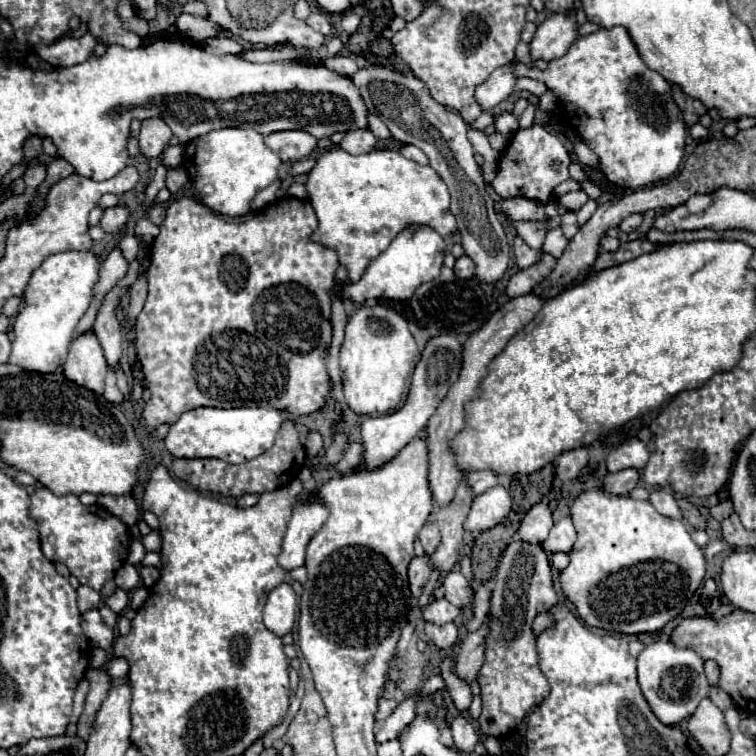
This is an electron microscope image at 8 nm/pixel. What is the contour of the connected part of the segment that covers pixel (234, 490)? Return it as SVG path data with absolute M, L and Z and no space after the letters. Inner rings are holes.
M287 419L287 421L283 421L283 425L275 437L275 445L269 451L261 453L259 457L255 457L243 465L231 465L221 459L175 459L173 473L181 481L187 481L191 487L195 487L199 491L211 491L211 493L219 493L225 497L241 497L245 493L261 495L265 491L275 491L283 485L289 485L299 475L299 469L305 459L307 459L307 453L299 441L299 433L297 433L293 421Z

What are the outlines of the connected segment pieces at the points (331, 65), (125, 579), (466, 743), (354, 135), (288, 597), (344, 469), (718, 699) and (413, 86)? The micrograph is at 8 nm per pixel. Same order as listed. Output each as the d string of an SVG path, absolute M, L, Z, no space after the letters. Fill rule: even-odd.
M343 55L327 57L327 59L323 59L319 65L323 65L323 67L327 67L327 69L331 69L333 73L347 75L347 77L351 77L351 75L359 69L359 67L357 67L357 63L355 63L351 57L343 57Z
M125 563L125 565L121 565L121 569L118 569L115 576L114 581L118 588L122 588L127 592L135 589L140 580L140 574L138 568L131 563Z
M457 715L453 719L451 733L453 733L453 739L455 739L455 747L463 753L471 753L475 743L479 741L479 733L477 733L473 719L465 717L465 715Z
M355 129L345 133L345 137L341 139L339 147L351 155L361 155L361 153L369 153L375 149L375 135L369 129Z
M281 583L267 595L263 607L265 627L275 635L283 637L293 629L295 617L297 617L297 595L289 583Z
M351 443L343 455L343 459L335 465L341 473L351 473L355 469L359 469L359 465L363 463L363 447L361 443Z
M655 641L647 645L637 657L637 675L651 711L665 725L679 723L681 719L693 715L703 697L711 697L719 709L733 707L733 701L725 691L707 685L701 657L689 649L677 649L671 641Z
M391 65L361 67L351 79L359 89L369 113L377 115L389 127L393 139L423 149L431 161L431 167L443 177L451 193L451 213L459 225L461 245L477 265L475 279L483 283L495 283L501 279L509 265L509 245L499 215L493 209L495 201L489 197L485 181L479 173L479 165L475 163L475 151L467 139L465 121L457 113L447 111L441 103L433 101L427 85L421 79L415 75L403 75Z

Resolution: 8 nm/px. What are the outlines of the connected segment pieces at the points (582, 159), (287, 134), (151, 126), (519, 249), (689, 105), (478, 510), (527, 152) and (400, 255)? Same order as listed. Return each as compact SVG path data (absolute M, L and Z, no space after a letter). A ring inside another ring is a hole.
M583 141L575 143L575 155L577 155L579 163L583 163L583 165L591 165L591 167L597 165L597 155Z
M277 131L263 137L269 149L273 149L283 161L291 163L309 157L317 147L317 139L305 131Z
M153 117L153 119L141 123L141 131L139 131L137 139L139 139L141 153L151 159L151 157L159 157L163 153L163 149L167 147L171 137L173 137L173 133L165 125L165 121Z
M515 237L515 259L517 259L517 265L519 269L525 269L529 265L533 265L537 259L539 259L539 251L531 249L521 237Z
M673 85L673 99L675 99L677 107L679 107L681 113L683 113L683 119L685 119L685 123L687 123L687 127L699 123L699 117L707 113L707 107L705 107L701 101L697 101L697 99L693 99L693 97L689 97L689 95L685 95L679 85Z
M495 485L493 489L487 489L485 493L473 499L471 511L465 519L465 529L471 533L481 533L485 529L491 529L497 523L501 523L509 511L511 511L509 491L501 485Z
M541 125L521 129L515 133L515 137L509 141L509 145L505 147L505 151L501 155L499 171L493 181L493 189L503 199L523 195L523 197L547 203L553 199L553 189L561 181L569 179L569 171L567 171L569 163L571 163L571 159L569 159L567 149L547 129L543 129ZM555 163L559 163L559 167L555 167Z
M431 227L405 229L391 241L391 245L379 257L375 257L367 265L359 281L343 285L341 295L345 299L351 299L355 305L367 299L393 299L393 301L411 299L421 283L433 281L433 277L437 277L437 273L443 267L443 251L445 251L445 239Z

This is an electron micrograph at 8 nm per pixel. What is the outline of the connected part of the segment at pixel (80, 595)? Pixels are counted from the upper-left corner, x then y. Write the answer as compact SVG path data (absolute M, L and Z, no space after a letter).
M81 585L77 589L77 607L79 607L81 613L85 613L85 611L89 611L93 607L99 607L99 603L101 603L101 595L97 591L93 591L91 587Z

